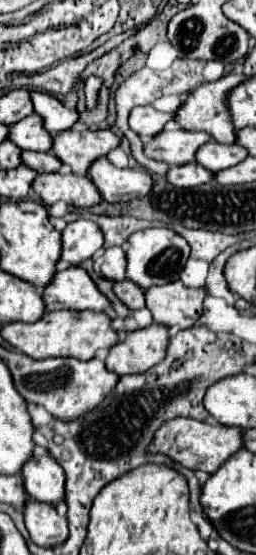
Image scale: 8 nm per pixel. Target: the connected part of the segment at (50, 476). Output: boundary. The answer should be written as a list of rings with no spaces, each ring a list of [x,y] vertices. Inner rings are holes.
[[[51,455],[39,459],[31,457],[23,467],[21,475],[25,481],[25,491],[43,503],[55,505],[65,499],[65,473]]]

